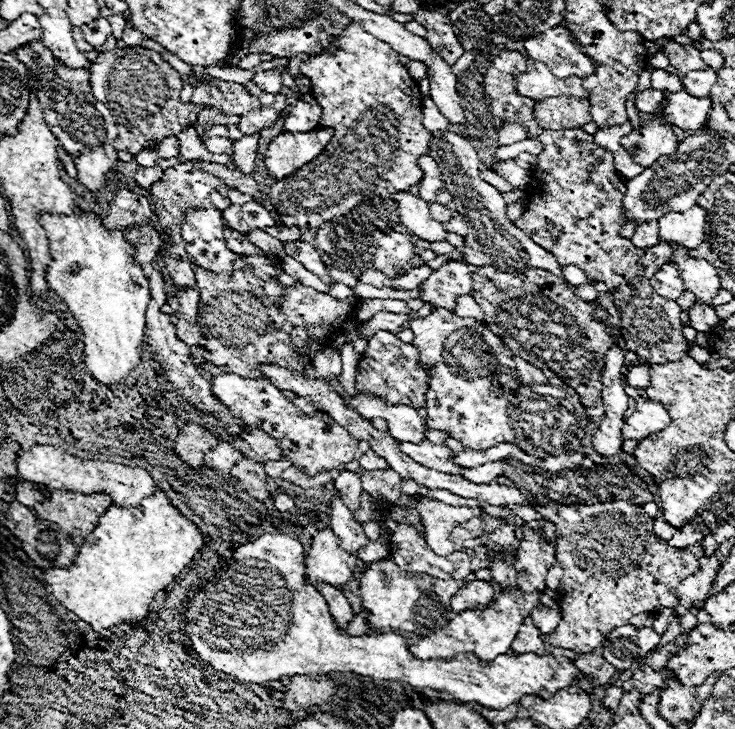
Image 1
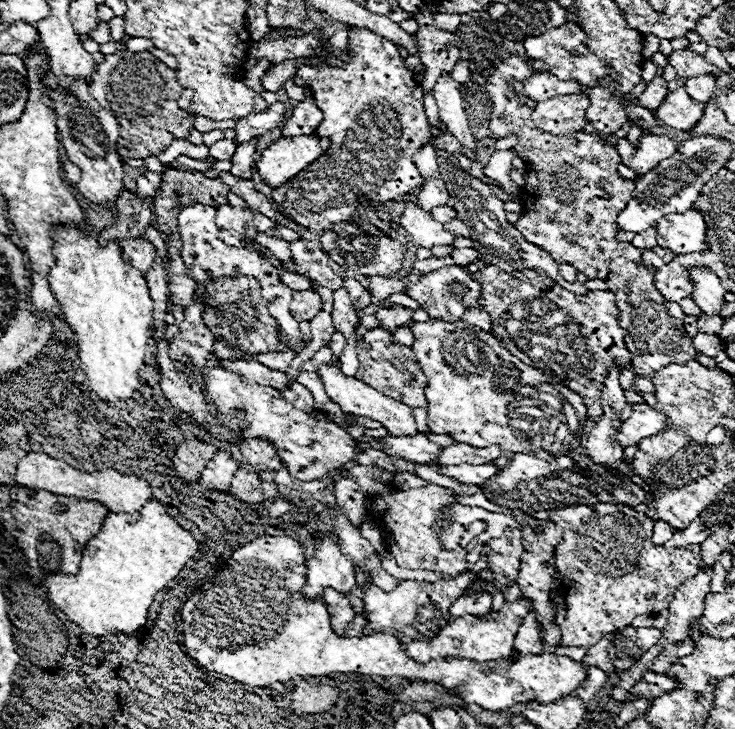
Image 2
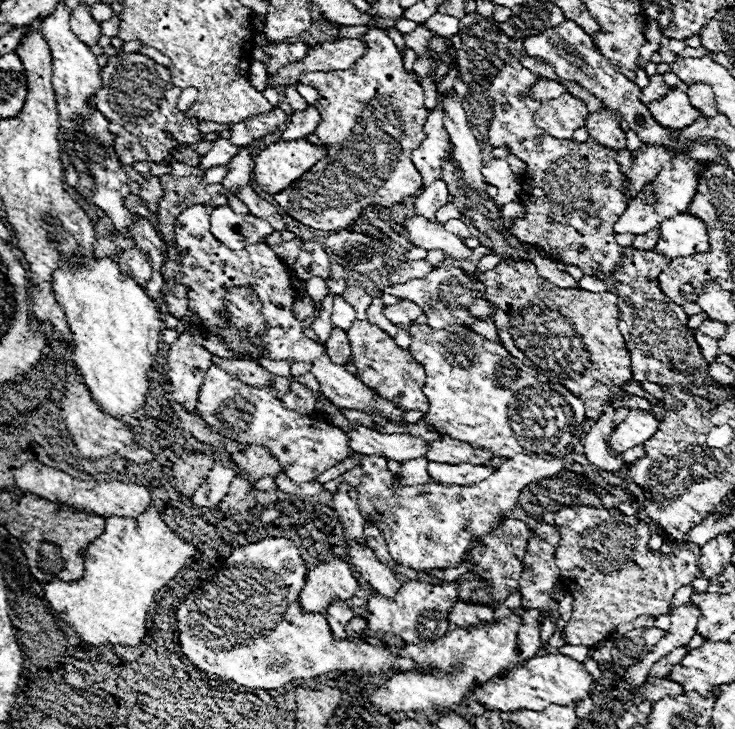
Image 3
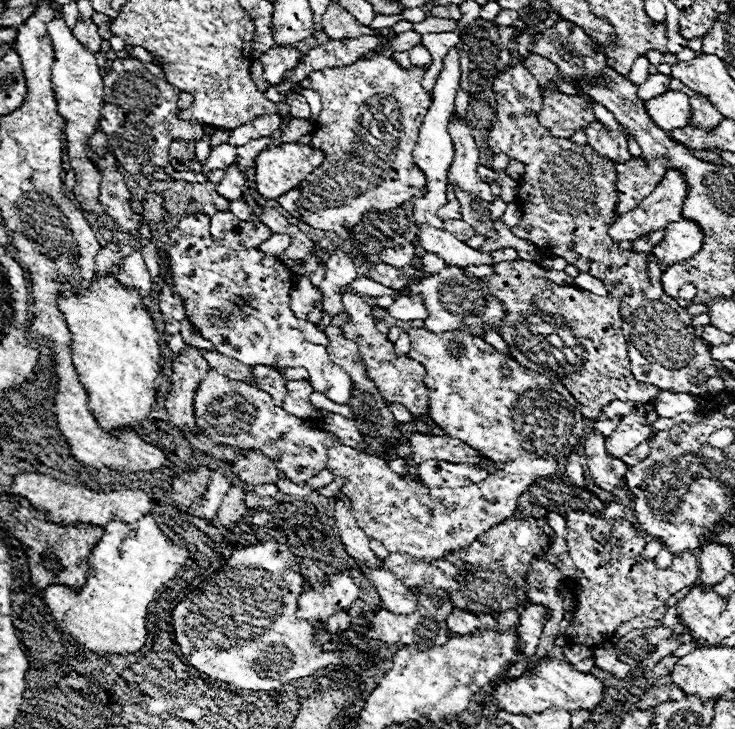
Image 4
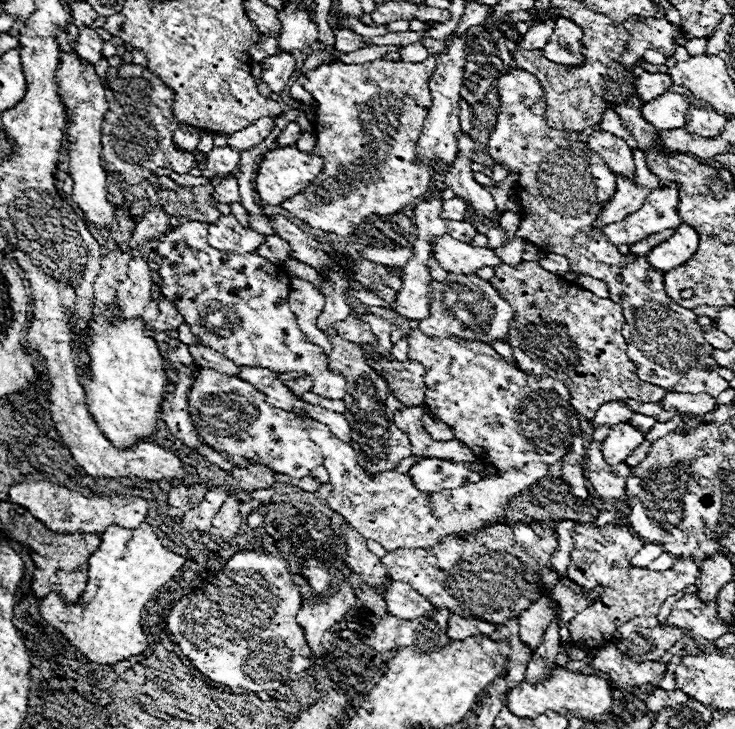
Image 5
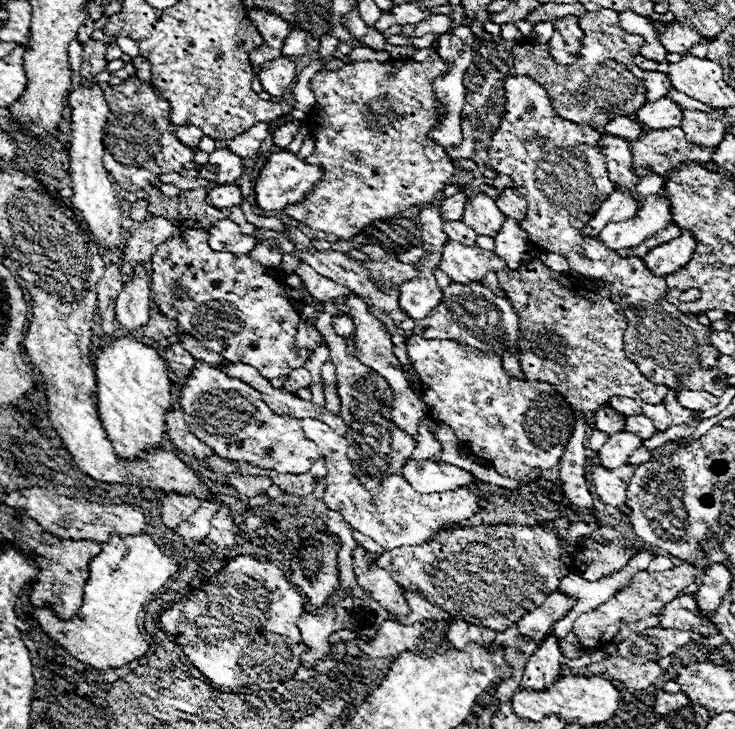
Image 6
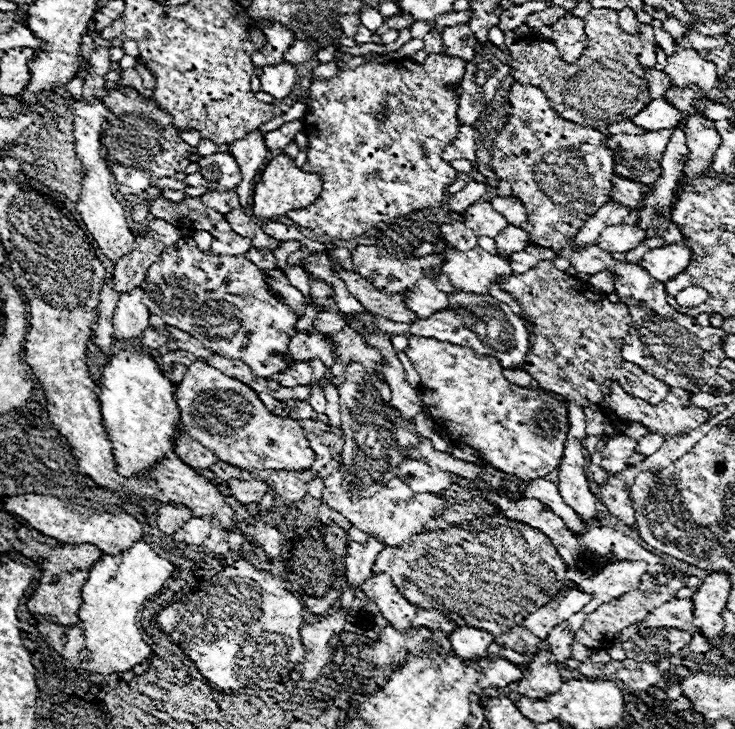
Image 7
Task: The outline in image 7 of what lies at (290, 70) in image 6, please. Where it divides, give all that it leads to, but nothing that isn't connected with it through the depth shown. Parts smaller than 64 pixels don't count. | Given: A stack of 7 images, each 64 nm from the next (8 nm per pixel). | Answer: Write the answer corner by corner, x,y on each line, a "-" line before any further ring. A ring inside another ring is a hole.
280,62
280,66
268,66
268,68
264,66
260,74
260,82
264,92
274,96
276,100
282,100
294,90
298,82
296,68
290,62

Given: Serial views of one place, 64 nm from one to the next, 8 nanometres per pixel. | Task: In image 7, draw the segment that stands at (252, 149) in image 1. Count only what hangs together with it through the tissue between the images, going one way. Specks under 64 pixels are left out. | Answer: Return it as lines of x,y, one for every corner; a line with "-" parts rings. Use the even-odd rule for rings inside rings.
208,190
208,192
202,196
202,202
204,202
208,208
212,208
212,210
224,214
224,216
226,216
228,212
232,212
234,208
240,208
236,190
226,190
226,192

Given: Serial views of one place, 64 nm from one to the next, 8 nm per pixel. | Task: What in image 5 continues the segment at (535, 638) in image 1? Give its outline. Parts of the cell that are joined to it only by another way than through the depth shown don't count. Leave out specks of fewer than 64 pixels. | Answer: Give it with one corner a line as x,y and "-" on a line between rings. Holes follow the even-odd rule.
546,598
536,600
528,610
524,610
518,616
518,624
520,624
520,640
528,646
532,646
532,650
540,644
540,638
546,630
546,626
550,624
550,620
556,616
556,610
548,604

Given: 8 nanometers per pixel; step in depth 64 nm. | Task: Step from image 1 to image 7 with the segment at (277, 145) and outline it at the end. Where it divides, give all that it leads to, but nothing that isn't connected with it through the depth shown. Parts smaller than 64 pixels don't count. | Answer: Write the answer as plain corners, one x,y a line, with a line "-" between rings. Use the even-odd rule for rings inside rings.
278,154
268,162
268,166
262,170
260,180
254,188
254,204
252,212
260,220
274,220
276,216
286,216
290,210
298,210
304,206
310,206
318,194
320,194
320,176
312,172
304,172
294,164
294,158
286,154

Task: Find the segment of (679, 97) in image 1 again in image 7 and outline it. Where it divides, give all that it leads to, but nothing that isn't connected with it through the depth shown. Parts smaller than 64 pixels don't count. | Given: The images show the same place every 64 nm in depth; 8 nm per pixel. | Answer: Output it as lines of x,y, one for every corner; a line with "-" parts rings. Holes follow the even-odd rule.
660,98
660,100
652,100
640,114
636,114
632,118
634,124
642,126
644,130
652,132
652,130
668,130
668,128
676,128
682,120
680,110
676,110
672,104
668,104
668,100

